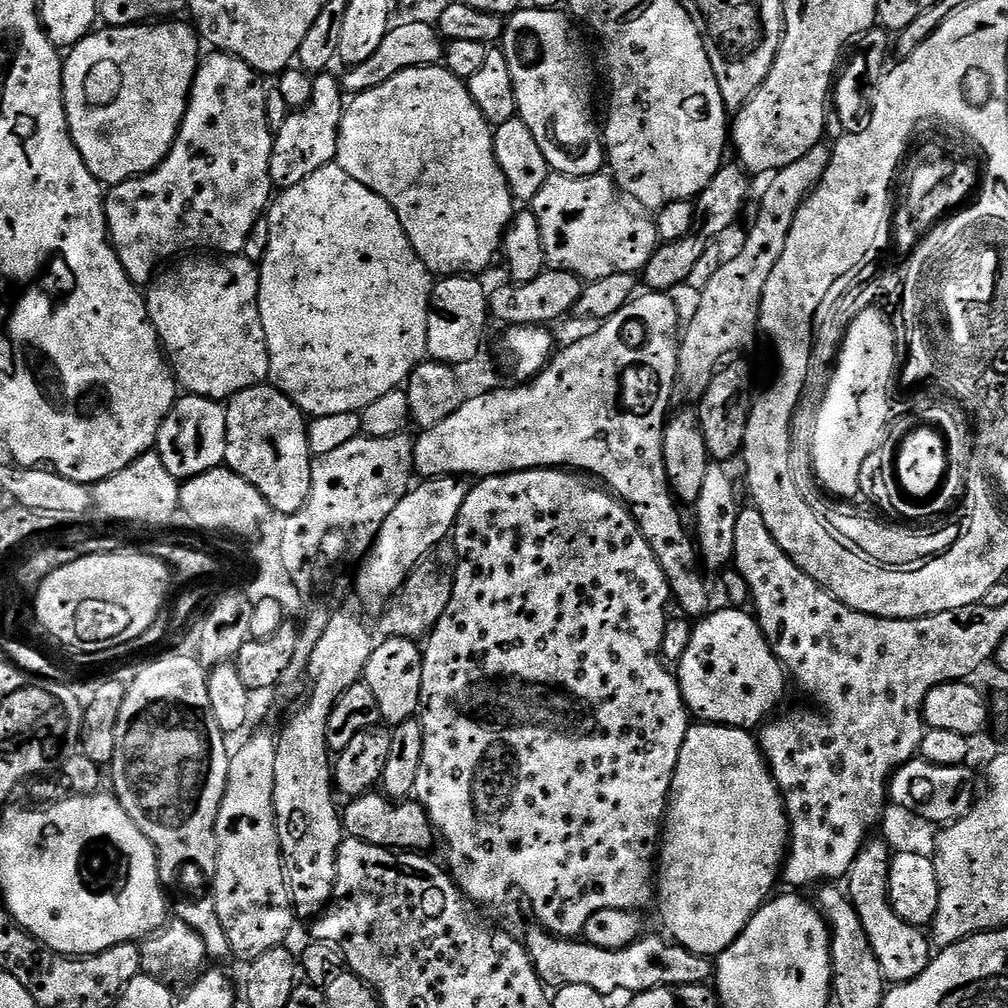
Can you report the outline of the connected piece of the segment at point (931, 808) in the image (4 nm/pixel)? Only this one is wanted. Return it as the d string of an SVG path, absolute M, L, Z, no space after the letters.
M913 758L892 775L888 795L893 805L905 807L937 826L947 826L971 810L978 788L976 792L976 780L968 766L938 766L923 758Z

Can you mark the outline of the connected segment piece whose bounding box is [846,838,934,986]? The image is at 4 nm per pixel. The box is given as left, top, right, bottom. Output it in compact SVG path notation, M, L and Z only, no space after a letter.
M883 838L869 839L862 846L858 858L854 858L854 866L850 866L846 877L846 891L854 910L858 910L858 918L862 918L862 926L866 929L866 938L870 938L870 946L874 950L874 958L882 966L882 974L889 985L908 984L922 970L926 970L928 961L934 955L933 945L929 937L921 929L910 926L894 914L894 906L890 906L888 883L890 882L890 862L893 851Z

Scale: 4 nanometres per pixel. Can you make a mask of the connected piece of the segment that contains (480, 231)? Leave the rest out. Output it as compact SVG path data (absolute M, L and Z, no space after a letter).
M443 66L411 68L402 70L402 74L394 74L394 78L390 78L390 82L382 82L382 86L353 95L347 101L344 117L340 123L335 163L339 164L342 170L346 170L346 174L350 174L350 178L362 182L362 186L374 190L374 194L378 194L382 198L386 198L386 202L390 202L394 214L398 214L398 218L402 222L402 230L406 230L406 238L410 238L410 246L414 246L418 258L422 258L422 262L427 266L429 272L440 278L481 274L480 272L486 271L491 266L496 252L498 256L501 251L505 232L514 215L512 191L506 182L506 174L502 174L502 166L498 166L498 158L494 154L493 131L493 125L489 124L487 118L482 114L482 110L478 110L478 106L472 101L472 95L465 81L459 80L456 75Z

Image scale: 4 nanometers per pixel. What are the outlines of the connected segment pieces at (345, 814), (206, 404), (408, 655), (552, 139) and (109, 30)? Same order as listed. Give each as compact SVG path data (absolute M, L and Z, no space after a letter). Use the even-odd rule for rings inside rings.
M373 790L347 801L342 808L342 823L345 833L353 840L361 840L379 848L393 850L425 850L437 843L438 836L428 817L428 811L418 802L400 802L388 799Z
M184 394L158 430L154 451L179 482L221 467L226 458L226 408L219 400Z
M389 636L380 641L373 647L366 662L362 680L370 686L370 690L374 690L381 721L385 725L395 726L413 719L421 711L424 653L415 639Z
M533 6L521 7L520 11L513 12L507 17L504 26L504 39L502 41L502 50L506 54L506 60L510 62L510 78L514 78L514 90L516 91L516 110L518 119L526 122L530 130L534 133L534 139L538 141L538 146L542 146L542 154L546 154L546 162L553 173L560 173L566 176L584 177L599 173L606 164L606 149L602 139L602 128L596 124L596 116L592 113L592 60L588 57L588 52L584 49L584 44L580 41L578 33L572 29L573 21L569 13L556 8L538 8Z
M145 22L132 24L128 28L104 26L85 36L67 53L64 60L64 105L68 115L68 129L72 135L74 146L78 146L78 154L82 154L90 174L94 174L94 178L100 181L101 185L121 184L127 180L133 180L136 176L145 176L148 172L153 172L167 158L174 146L176 135L188 109L188 96L192 93L192 83L196 77L196 71L200 69L202 41L191 23L172 23L176 22Z

